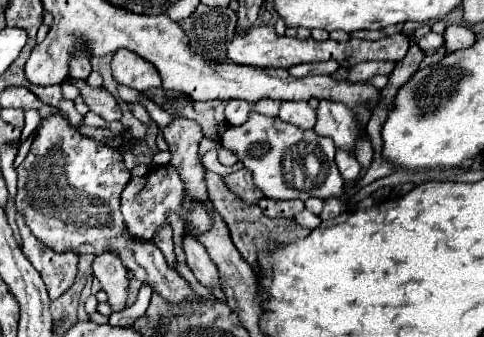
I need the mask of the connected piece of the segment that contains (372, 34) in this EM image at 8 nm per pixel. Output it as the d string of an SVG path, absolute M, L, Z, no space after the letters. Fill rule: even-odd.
M392 26L392 28L382 28L382 30L358 30L358 32L352 32L350 36L352 38L362 38L362 40L380 40L392 32L400 32L400 26Z

